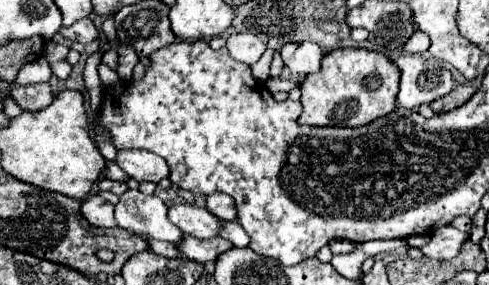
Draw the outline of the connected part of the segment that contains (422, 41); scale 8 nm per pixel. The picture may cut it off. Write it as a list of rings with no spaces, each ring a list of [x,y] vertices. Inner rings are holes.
[[[415,32],[415,34],[405,42],[403,50],[405,50],[405,52],[409,52],[409,54],[423,54],[423,52],[427,50],[427,46],[429,46],[427,36],[425,36],[425,34]]]

